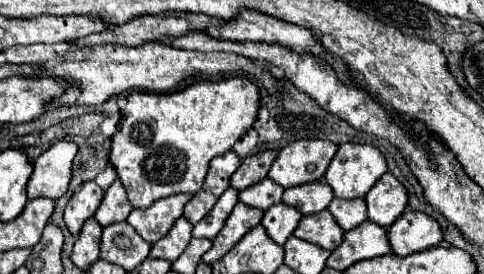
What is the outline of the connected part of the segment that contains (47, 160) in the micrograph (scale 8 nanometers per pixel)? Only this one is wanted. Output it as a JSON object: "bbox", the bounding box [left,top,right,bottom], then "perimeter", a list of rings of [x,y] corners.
{"bbox":[28,140,78,200],"perimeter":[[[62,140],[62,142],[56,142],[54,146],[50,146],[44,154],[40,154],[38,160],[34,162],[34,172],[28,180],[28,198],[46,196],[46,198],[58,200],[60,196],[64,196],[68,190],[70,178],[72,178],[72,162],[74,162],[76,152],[78,152],[78,146],[74,142]]]}

